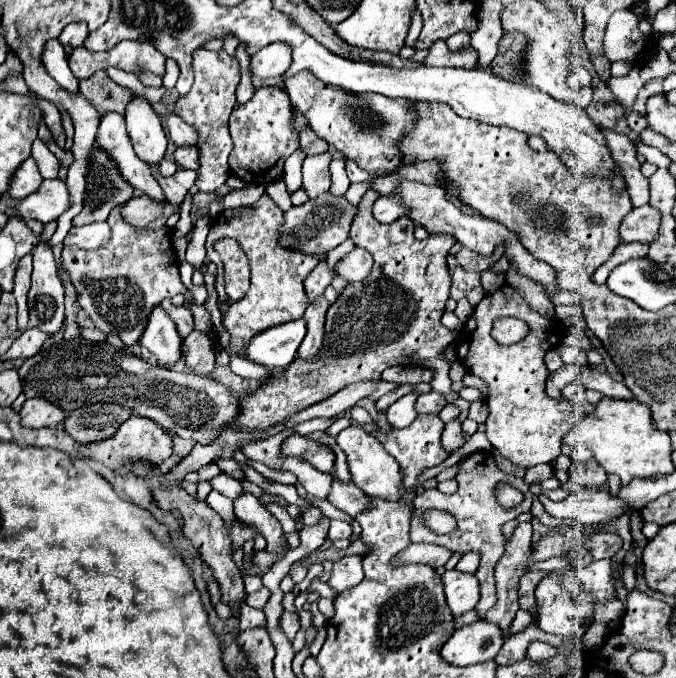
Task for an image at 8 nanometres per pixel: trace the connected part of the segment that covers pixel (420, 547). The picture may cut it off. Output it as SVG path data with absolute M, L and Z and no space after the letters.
M411 544L405 552L401 552L401 556L397 556L397 560L393 560L393 564L423 562L423 564L429 564L433 568L439 568L439 566L445 566L445 562L451 556L453 556L453 552L443 548L443 546L435 546L435 544Z

